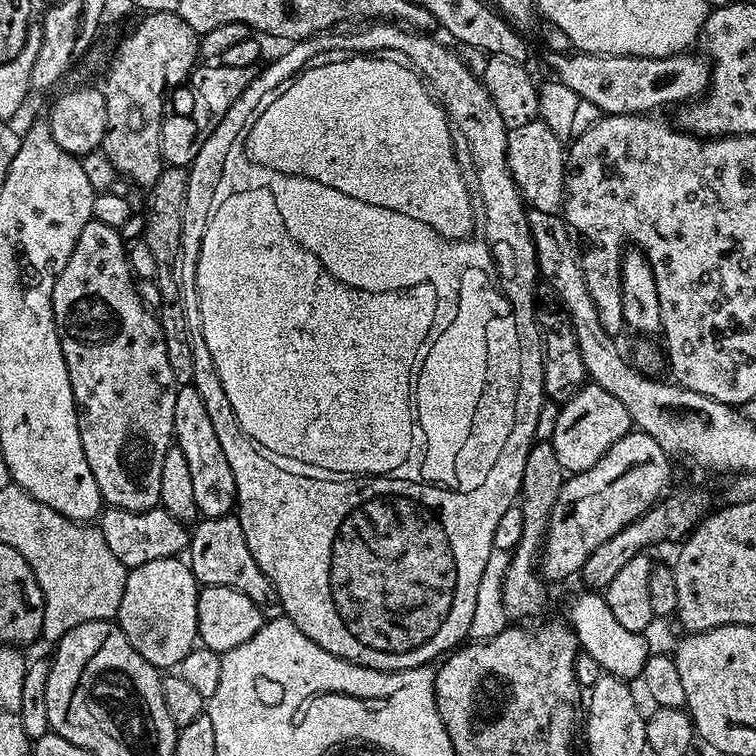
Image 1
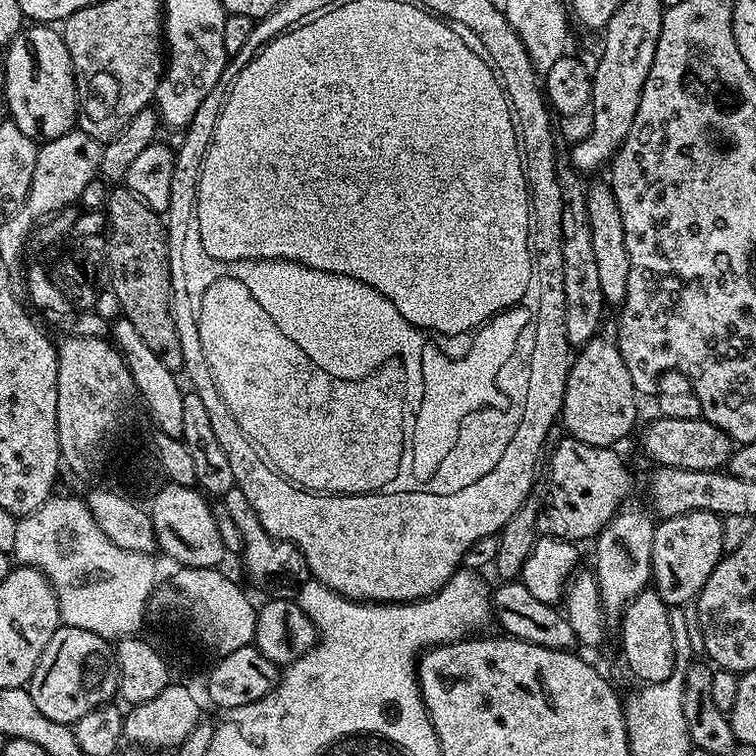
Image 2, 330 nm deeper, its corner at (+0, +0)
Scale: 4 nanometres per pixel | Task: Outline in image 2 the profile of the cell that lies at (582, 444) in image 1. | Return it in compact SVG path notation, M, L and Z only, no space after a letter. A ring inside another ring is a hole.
M660 416L655 418L644 428L644 452L653 460L653 465L662 467L662 468L681 468L682 470L710 470L711 472L723 469L727 465L728 459L733 454L734 451L734 442L728 437L722 430L718 430L718 426L714 426L711 420L705 420L703 418L668 418Z

